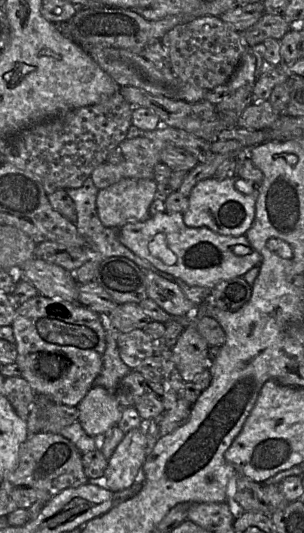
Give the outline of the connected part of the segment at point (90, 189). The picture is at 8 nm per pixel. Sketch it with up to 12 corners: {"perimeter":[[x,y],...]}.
{"perimeter":[[90,177],[66,190],[75,204],[75,226],[101,257],[126,257],[141,269],[163,272],[119,241],[105,227]]}

